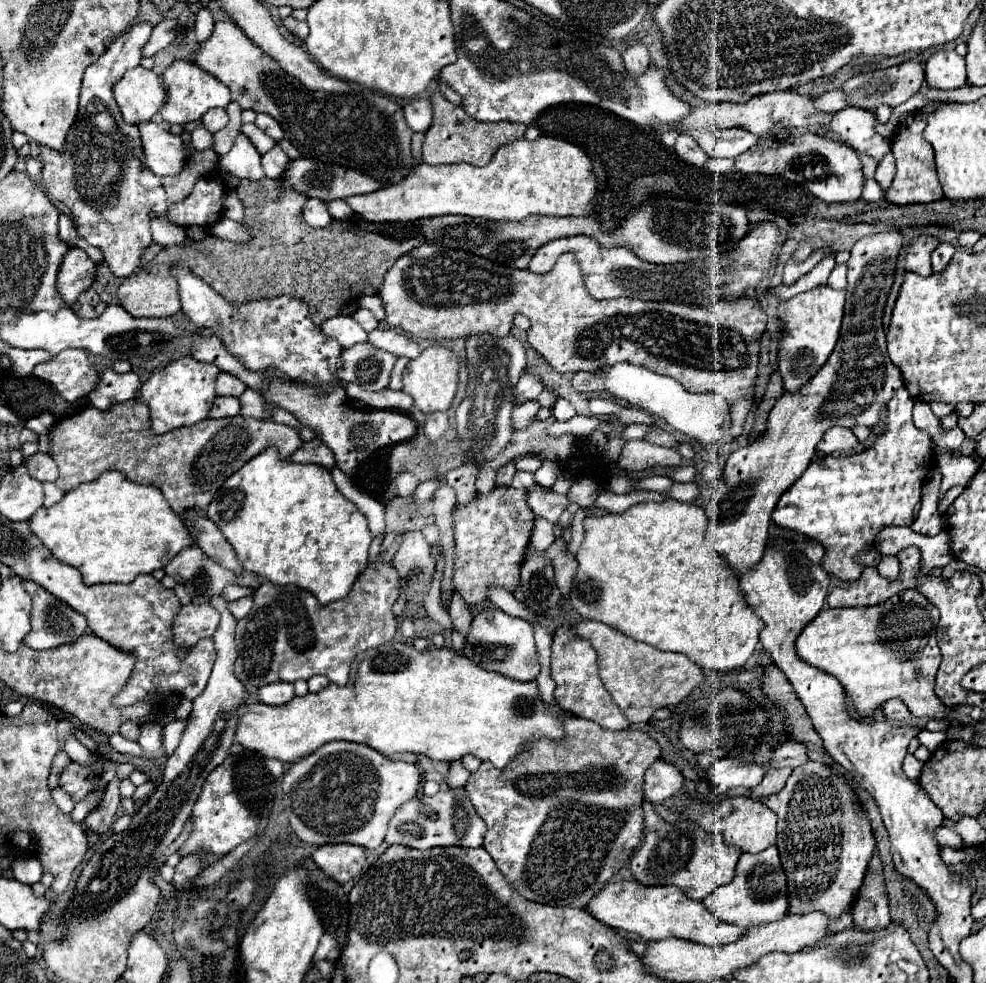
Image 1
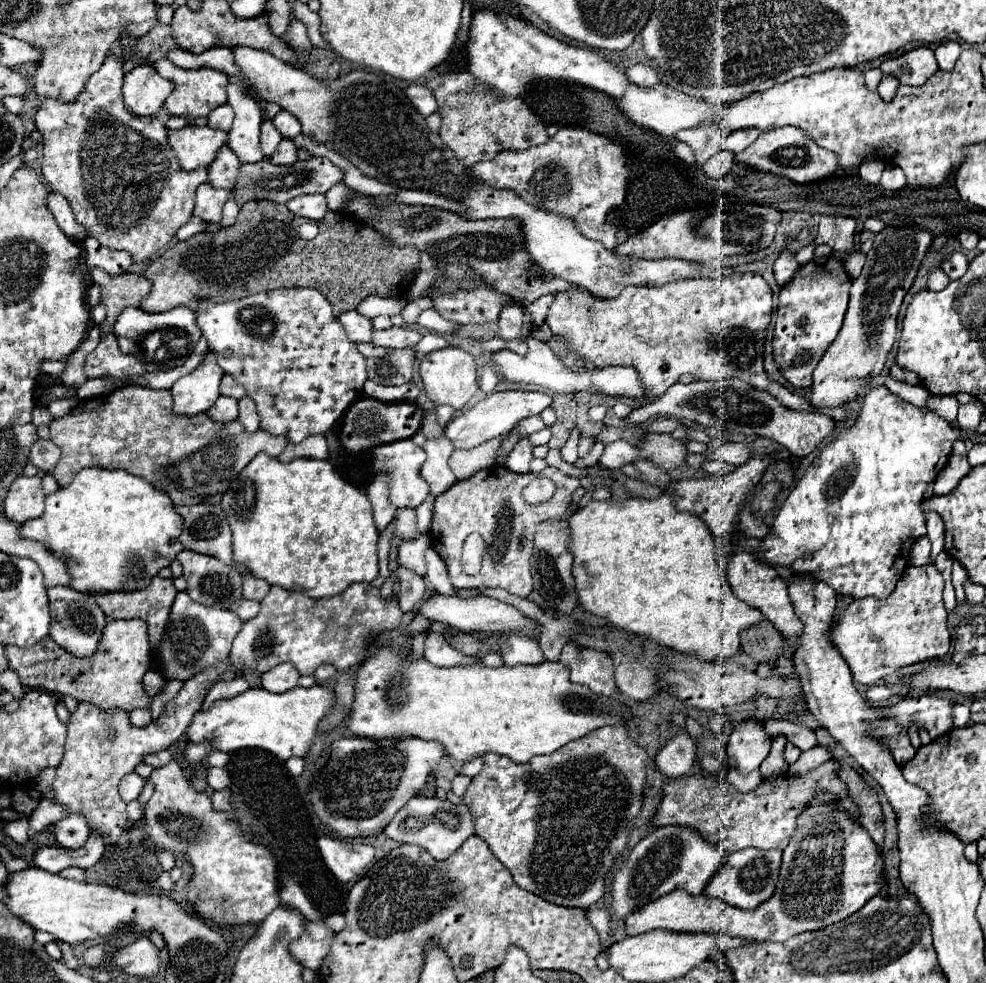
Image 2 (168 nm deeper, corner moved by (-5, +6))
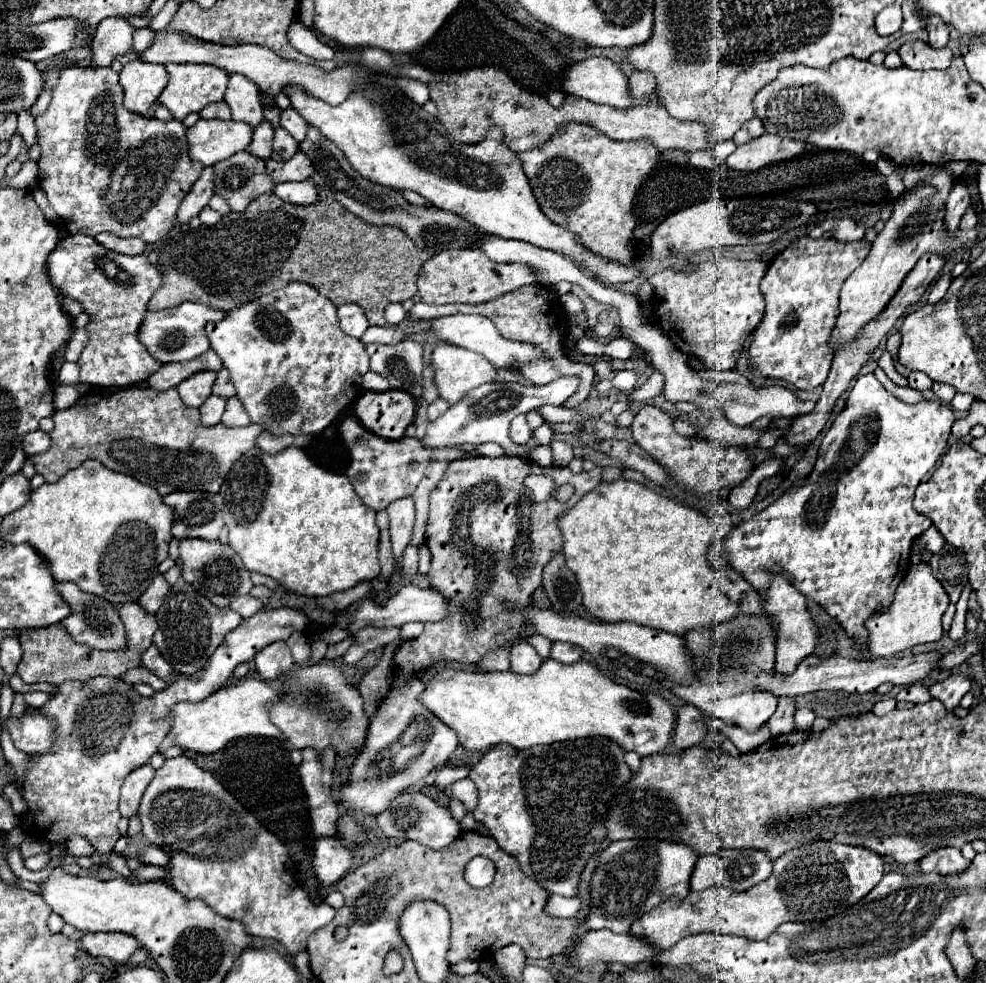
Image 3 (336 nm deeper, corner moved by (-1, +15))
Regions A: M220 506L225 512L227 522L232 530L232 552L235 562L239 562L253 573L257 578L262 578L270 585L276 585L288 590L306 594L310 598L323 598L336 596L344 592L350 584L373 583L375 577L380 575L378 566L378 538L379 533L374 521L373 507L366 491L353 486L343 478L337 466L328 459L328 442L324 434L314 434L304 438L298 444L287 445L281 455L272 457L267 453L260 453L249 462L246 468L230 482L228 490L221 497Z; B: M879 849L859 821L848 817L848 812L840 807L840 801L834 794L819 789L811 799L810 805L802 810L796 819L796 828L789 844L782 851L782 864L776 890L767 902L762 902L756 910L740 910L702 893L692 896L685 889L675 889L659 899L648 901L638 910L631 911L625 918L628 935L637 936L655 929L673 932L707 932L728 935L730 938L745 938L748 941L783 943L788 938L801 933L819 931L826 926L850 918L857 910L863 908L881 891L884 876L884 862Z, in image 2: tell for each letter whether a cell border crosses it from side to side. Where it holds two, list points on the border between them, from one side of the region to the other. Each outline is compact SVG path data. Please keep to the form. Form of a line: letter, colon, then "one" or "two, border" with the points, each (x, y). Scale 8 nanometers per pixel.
A: two, border (278, 457), (280, 461), (289, 461), (297, 457), (327, 459)
B: one

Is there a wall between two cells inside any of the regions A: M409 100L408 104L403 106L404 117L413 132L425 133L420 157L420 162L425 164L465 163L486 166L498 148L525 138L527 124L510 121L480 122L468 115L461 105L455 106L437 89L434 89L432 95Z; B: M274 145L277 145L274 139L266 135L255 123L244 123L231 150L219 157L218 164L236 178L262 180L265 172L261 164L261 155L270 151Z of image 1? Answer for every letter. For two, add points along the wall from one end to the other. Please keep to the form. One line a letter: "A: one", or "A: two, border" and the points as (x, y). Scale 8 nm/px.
A: two, border (428, 96), (432, 107), (432, 118), (426, 132)
B: two, border (241, 130), (251, 142), (261, 154)

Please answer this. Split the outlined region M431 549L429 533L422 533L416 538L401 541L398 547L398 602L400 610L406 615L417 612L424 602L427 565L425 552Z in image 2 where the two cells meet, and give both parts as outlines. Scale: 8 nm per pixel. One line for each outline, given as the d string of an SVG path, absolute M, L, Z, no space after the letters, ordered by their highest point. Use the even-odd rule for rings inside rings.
M422 533L416 538L401 541L398 547L397 561L411 572L425 578L427 565L425 552L431 549L431 538L429 533Z
M398 563L398 602L400 610L406 615L417 612L418 607L424 602L426 588L428 586L426 578L411 572L405 566Z

